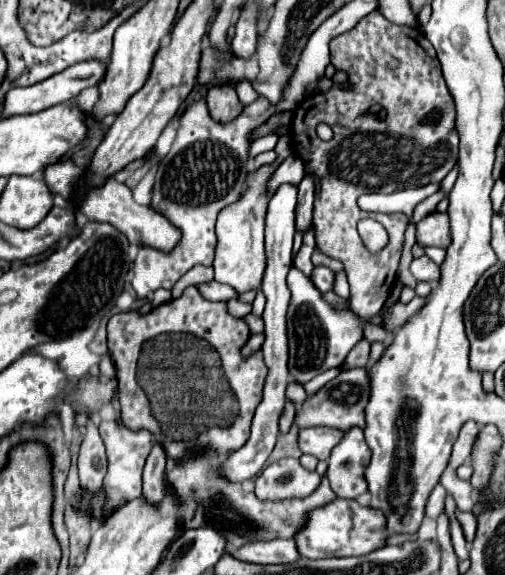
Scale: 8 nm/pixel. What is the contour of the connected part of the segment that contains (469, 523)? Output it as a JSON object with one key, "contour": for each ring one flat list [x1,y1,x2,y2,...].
{"contour":[[457,512,457,518,459,518,461,526,463,526,467,542,471,542,473,536,475,536,475,530,477,530,477,518,473,516,473,512]]}

